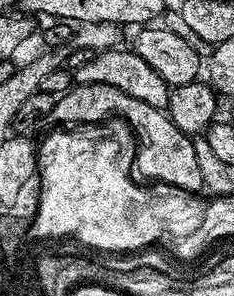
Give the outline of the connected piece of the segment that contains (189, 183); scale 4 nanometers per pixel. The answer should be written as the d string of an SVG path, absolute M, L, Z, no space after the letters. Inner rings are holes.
M107 83L74 84L73 88L57 97L51 115L47 115L45 125L49 127L86 127L110 119L120 119L129 124L136 138L136 172L141 172L149 181L167 185L180 191L197 191L202 188L203 178L199 159L195 155L193 137L179 131L164 109L156 109L143 99L119 91L119 87Z

